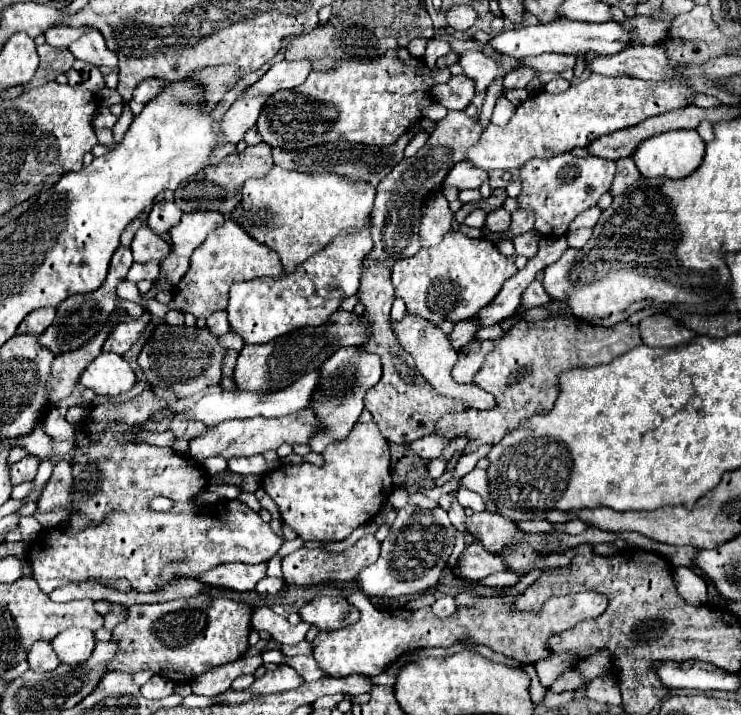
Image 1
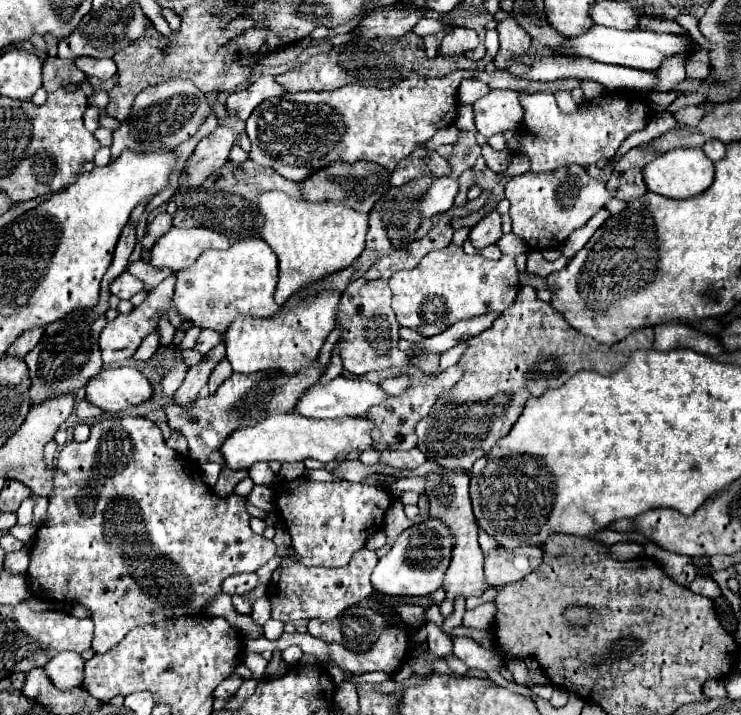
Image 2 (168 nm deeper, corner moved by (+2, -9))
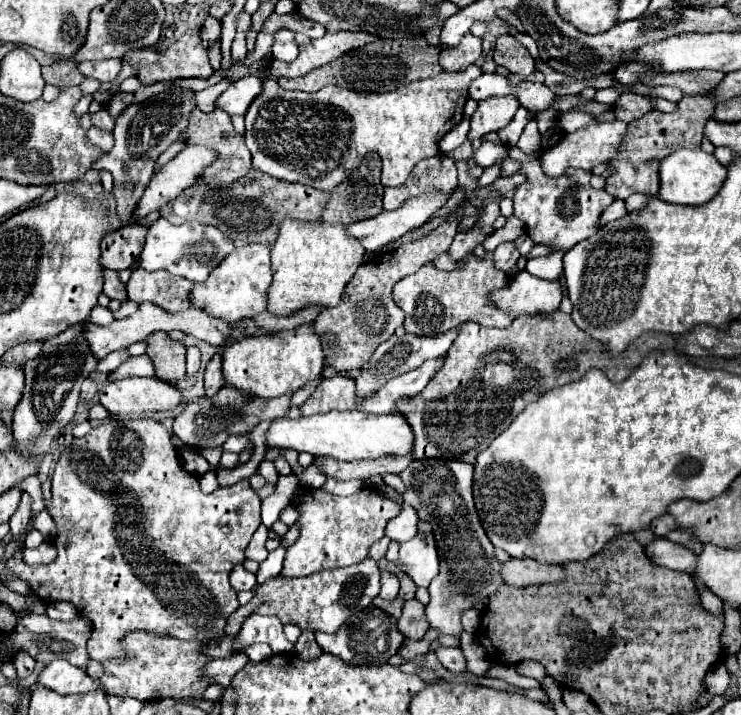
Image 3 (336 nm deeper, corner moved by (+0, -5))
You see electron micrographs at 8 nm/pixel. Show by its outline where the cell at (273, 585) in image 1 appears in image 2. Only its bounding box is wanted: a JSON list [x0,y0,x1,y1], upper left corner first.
[252,595,270,625]

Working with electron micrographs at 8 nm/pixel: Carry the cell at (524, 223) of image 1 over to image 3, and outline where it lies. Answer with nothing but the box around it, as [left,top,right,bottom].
[494,243,520,275]

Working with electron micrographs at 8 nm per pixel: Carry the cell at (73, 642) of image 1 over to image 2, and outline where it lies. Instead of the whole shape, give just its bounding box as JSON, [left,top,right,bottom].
[46,651,84,689]

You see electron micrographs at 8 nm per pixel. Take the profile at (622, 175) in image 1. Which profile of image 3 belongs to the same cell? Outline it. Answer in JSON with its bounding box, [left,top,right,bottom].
[606,93,714,199]

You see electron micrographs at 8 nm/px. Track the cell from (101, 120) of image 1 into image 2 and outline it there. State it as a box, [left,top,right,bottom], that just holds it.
[84,107,100,133]

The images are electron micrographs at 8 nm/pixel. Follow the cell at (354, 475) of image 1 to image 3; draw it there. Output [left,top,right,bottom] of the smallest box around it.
[282,487,402,577]

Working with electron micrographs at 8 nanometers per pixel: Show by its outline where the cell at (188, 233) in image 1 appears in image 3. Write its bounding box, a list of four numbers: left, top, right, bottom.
[138,217,234,281]

